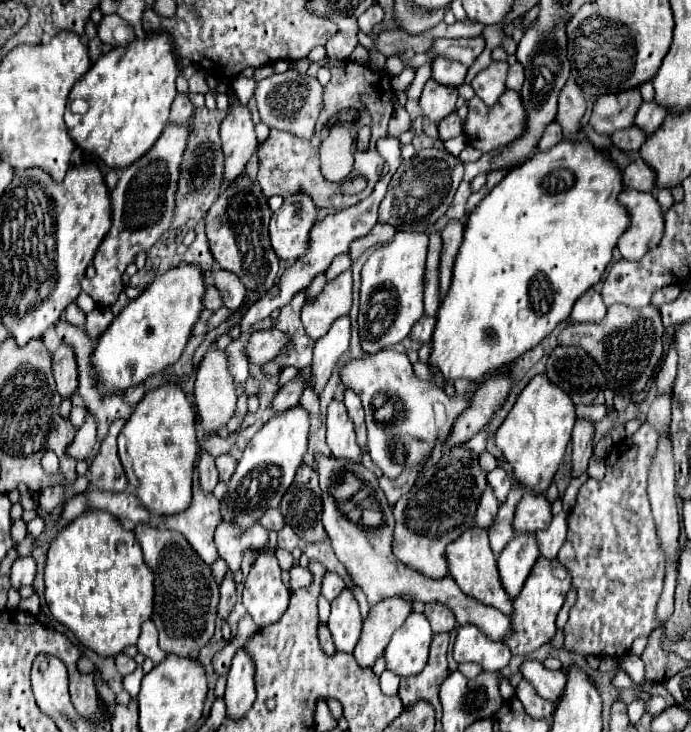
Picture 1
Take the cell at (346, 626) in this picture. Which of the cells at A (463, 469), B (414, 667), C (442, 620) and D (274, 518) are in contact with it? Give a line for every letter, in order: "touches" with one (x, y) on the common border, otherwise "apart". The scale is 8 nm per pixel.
A: apart
B: apart
C: apart
D: apart

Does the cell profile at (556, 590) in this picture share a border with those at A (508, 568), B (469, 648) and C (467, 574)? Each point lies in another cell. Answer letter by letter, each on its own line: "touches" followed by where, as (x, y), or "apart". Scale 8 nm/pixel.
A: touches (526, 577)
B: touches (508, 648)
C: touches (513, 608)

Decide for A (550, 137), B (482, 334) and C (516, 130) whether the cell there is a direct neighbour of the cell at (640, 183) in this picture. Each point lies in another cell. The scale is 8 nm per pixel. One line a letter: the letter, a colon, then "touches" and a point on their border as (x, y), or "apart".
A: apart
B: touches (623, 179)
C: apart

